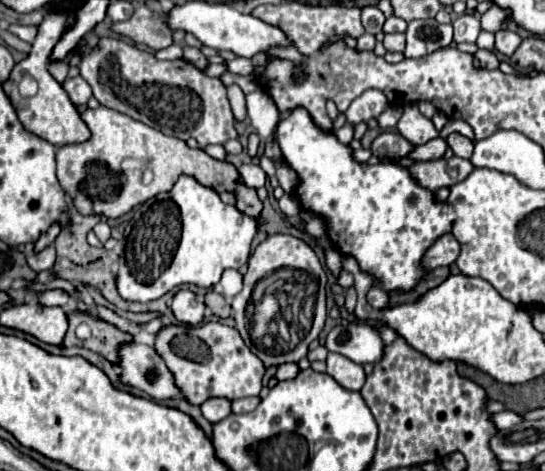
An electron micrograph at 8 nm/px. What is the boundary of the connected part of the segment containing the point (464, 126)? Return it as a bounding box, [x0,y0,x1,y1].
[441,120,473,140]

